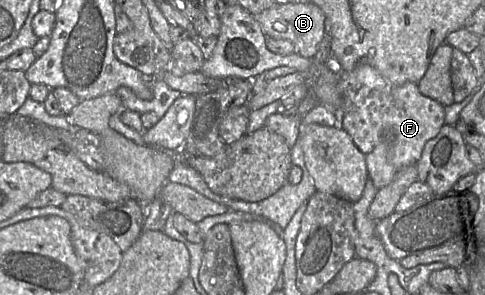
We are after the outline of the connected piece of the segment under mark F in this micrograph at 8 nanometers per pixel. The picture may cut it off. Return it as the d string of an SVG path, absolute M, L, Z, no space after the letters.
M361 65L351 71L338 71L338 88L341 92L342 120L339 125L365 157L367 179L379 190L387 186L403 168L416 165L424 144L435 137L444 125L445 107L422 95L417 84L406 82L393 85L369 65Z

